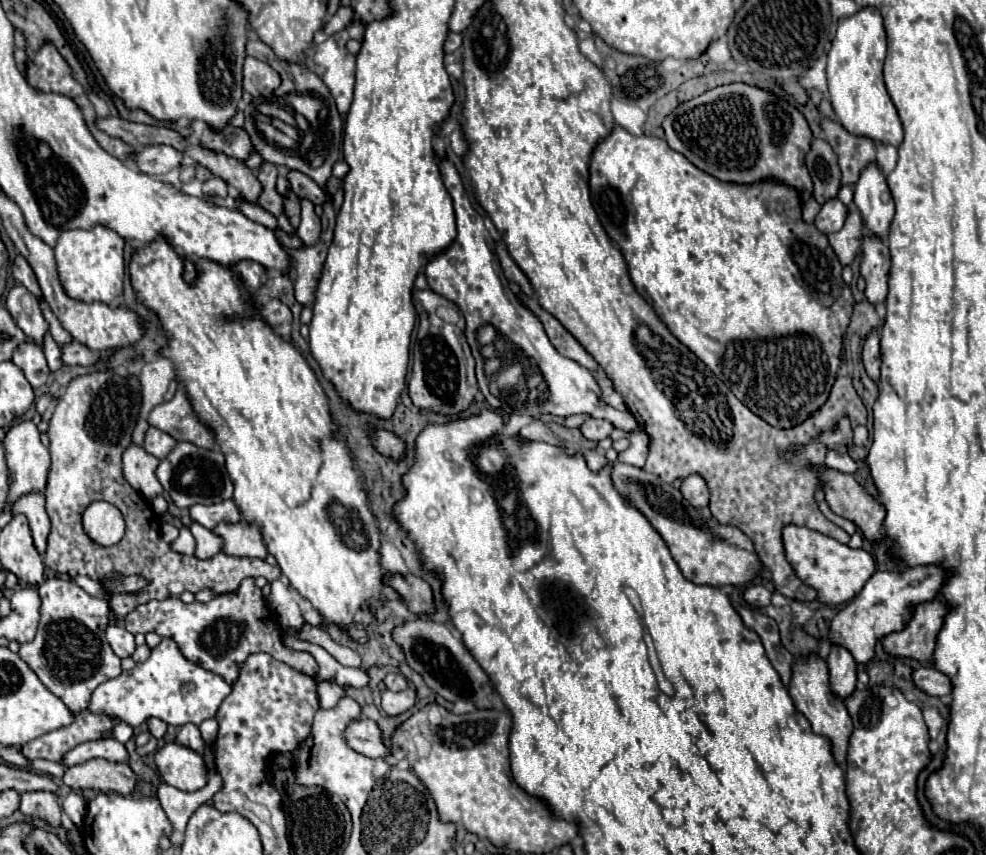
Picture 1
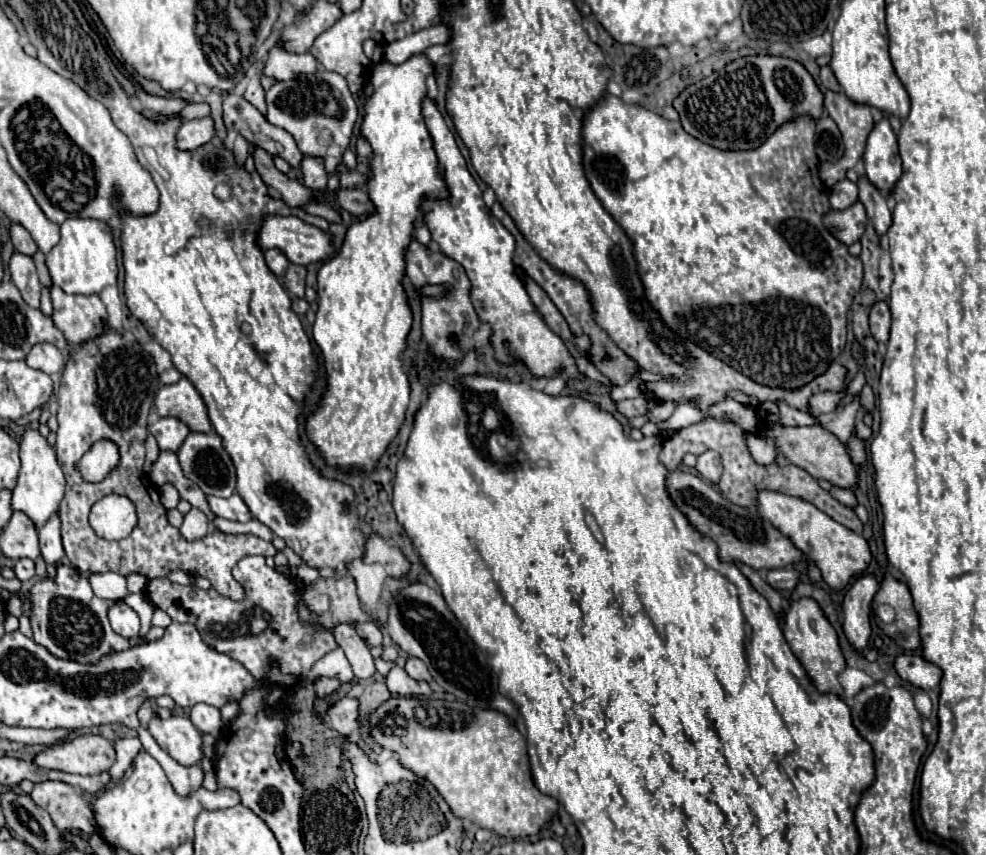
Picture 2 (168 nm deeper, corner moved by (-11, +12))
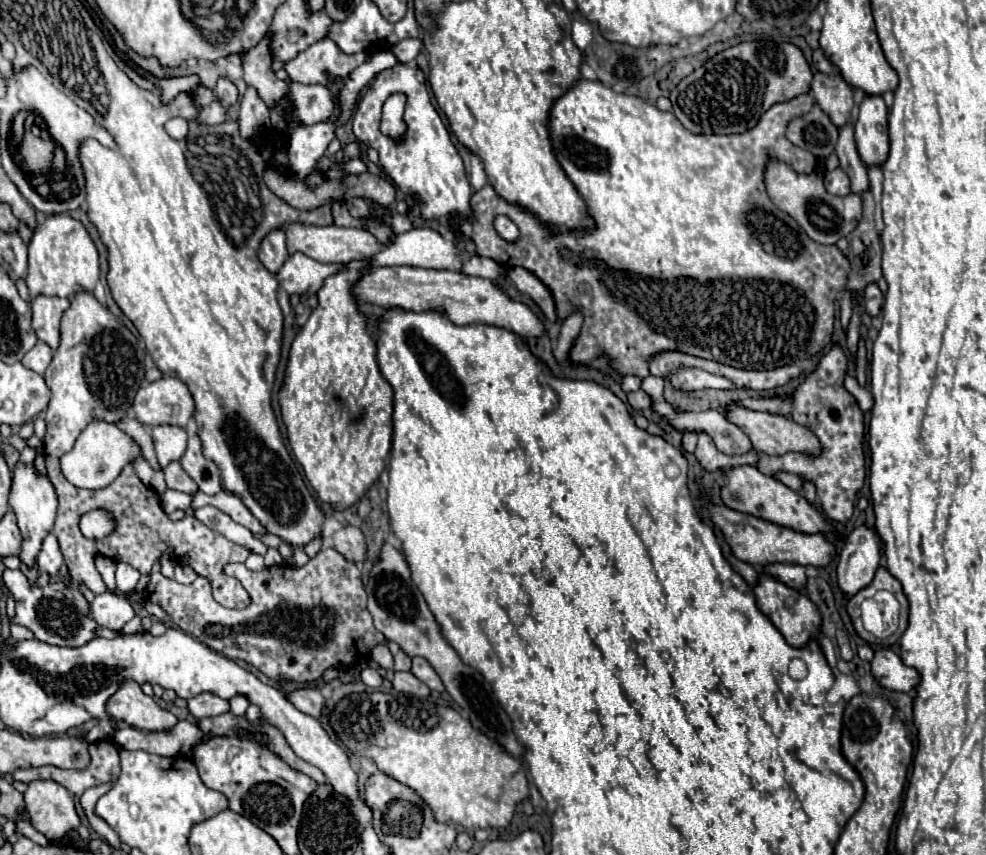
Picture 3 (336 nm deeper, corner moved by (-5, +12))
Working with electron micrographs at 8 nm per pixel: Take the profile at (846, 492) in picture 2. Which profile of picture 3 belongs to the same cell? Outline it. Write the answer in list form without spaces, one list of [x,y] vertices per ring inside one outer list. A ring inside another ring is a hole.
[[[834,346],[828,354],[822,356],[818,370],[812,372],[804,380],[804,384],[800,384],[800,388],[794,392],[794,402],[784,402],[782,398],[772,400],[746,398],[740,402],[740,406],[744,408],[790,416],[794,422],[808,426],[820,438],[824,446],[822,456],[810,458],[794,452],[788,452],[784,456],[760,454],[758,470],[768,476],[772,476],[776,470],[786,470],[812,480],[816,484],[816,494],[822,502],[822,510],[826,512],[828,518],[834,518],[836,522],[846,522],[852,516],[856,494],[864,484],[864,452],[862,452],[864,416],[854,396],[844,390],[842,386],[844,376],[846,376],[846,356],[840,346]]]

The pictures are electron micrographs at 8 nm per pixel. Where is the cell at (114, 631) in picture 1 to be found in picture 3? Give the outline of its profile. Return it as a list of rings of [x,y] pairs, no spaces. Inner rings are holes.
[[[104,592],[104,594],[98,594],[92,604],[92,618],[104,626],[104,628],[110,628],[110,630],[122,630],[126,622],[130,622],[134,618],[134,608],[130,606],[130,602],[110,594],[110,592]]]

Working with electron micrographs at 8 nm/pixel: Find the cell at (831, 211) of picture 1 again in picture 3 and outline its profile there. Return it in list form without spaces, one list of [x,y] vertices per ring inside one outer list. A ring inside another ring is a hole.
[[[840,168],[824,174],[824,186],[828,188],[828,192],[832,196],[848,196],[850,194],[850,180]]]

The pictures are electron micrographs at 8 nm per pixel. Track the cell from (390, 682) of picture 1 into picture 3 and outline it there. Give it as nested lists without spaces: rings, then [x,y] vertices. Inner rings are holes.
[[[412,658],[412,668],[410,668],[410,672],[418,678],[418,680],[422,680],[428,688],[432,688],[432,690],[444,690],[444,686],[442,686],[442,682],[440,682],[440,678],[438,678],[438,674],[432,670],[432,666],[424,660],[424,658]]]

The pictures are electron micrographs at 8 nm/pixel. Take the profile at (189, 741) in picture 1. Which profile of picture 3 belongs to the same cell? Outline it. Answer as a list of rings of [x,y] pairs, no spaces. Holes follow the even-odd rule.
[[[198,694],[194,698],[188,700],[188,710],[196,720],[202,718],[212,718],[212,716],[220,716],[224,712],[228,712],[228,700],[222,700],[214,694]]]

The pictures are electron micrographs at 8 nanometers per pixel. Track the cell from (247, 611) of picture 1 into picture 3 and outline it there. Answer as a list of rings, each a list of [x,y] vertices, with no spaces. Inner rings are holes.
[[[322,548],[306,566],[292,566],[292,572],[290,566],[270,566],[252,572],[244,564],[226,564],[224,572],[242,582],[252,598],[248,608],[222,608],[212,598],[210,584],[202,576],[184,586],[164,578],[160,570],[150,574],[146,596],[186,634],[196,636],[202,644],[232,660],[248,662],[276,682],[304,684],[318,680],[328,668],[342,668],[362,660],[362,654],[370,654],[384,640],[384,634],[372,624],[360,570],[334,548]]]

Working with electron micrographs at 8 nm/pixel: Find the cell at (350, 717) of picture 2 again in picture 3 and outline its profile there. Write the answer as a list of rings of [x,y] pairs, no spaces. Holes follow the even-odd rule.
[[[304,688],[304,690],[296,690],[288,696],[288,700],[304,714],[310,714],[314,718],[318,718],[326,706],[326,700],[322,696],[320,690],[316,688]]]

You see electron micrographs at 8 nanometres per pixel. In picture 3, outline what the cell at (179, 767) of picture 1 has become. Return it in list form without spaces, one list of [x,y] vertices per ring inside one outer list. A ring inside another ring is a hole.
[[[134,682],[122,684],[122,688],[108,700],[108,712],[116,720],[146,732],[166,732],[178,722],[172,712],[160,708],[154,698],[148,698]]]

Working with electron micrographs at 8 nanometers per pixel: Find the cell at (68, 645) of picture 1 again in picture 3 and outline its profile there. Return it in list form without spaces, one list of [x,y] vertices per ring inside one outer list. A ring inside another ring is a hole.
[[[4,570],[2,580],[16,600],[16,616],[12,618],[12,622],[32,630],[36,640],[52,646],[78,648],[96,638],[96,630],[100,626],[96,624],[96,620],[92,620],[90,602],[78,588],[66,586],[64,582],[50,582],[48,586],[30,584],[20,570]]]

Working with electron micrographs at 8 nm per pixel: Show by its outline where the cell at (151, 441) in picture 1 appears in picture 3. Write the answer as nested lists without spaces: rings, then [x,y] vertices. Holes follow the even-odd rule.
[[[160,424],[150,430],[154,440],[154,450],[158,456],[160,466],[164,468],[172,460],[180,460],[186,450],[186,430],[180,426]]]

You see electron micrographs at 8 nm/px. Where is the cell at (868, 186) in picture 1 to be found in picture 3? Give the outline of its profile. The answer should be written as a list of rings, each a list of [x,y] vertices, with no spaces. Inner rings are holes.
[[[866,96],[858,108],[854,138],[860,158],[868,168],[882,166],[890,152],[888,110],[882,96]]]

